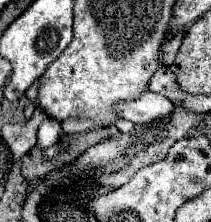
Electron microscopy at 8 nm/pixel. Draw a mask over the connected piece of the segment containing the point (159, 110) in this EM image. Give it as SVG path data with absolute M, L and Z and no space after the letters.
M150 90L142 92L142 96L134 100L114 104L114 112L134 124L146 124L158 118L166 118L170 116L172 110L174 110L174 104L166 96L150 92Z

